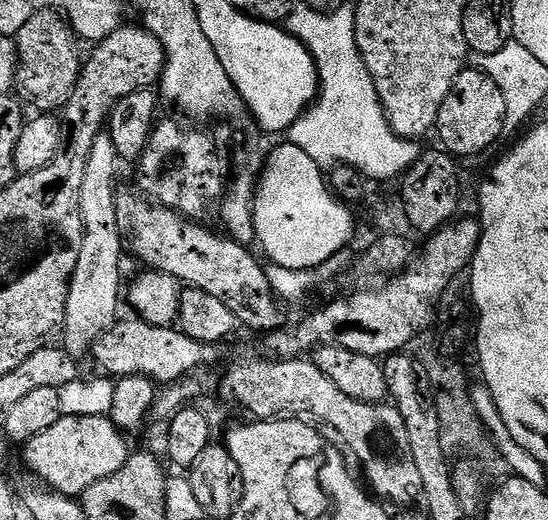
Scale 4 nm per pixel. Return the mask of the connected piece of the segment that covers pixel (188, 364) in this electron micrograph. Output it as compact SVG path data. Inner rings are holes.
M118 320L92 345L90 358L104 369L101 371L105 375L113 379L140 374L157 384L177 382L179 378L199 371L207 362L212 362L216 358L215 345L194 340L172 326L150 326L143 320L135 321Z

